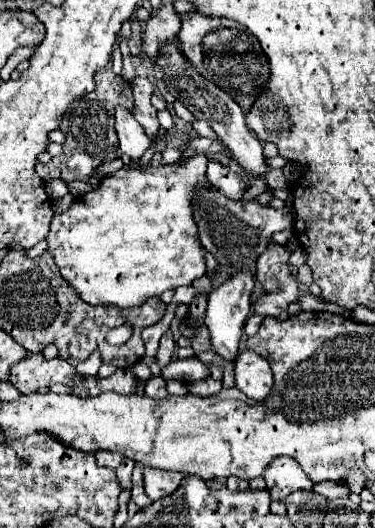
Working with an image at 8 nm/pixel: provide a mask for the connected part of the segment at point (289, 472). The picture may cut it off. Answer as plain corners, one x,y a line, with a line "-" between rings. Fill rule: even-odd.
285,456
275,458
267,466
263,478
267,482
267,490
273,500
285,500
291,492
313,488
313,482
307,480
307,474
299,468
299,464

